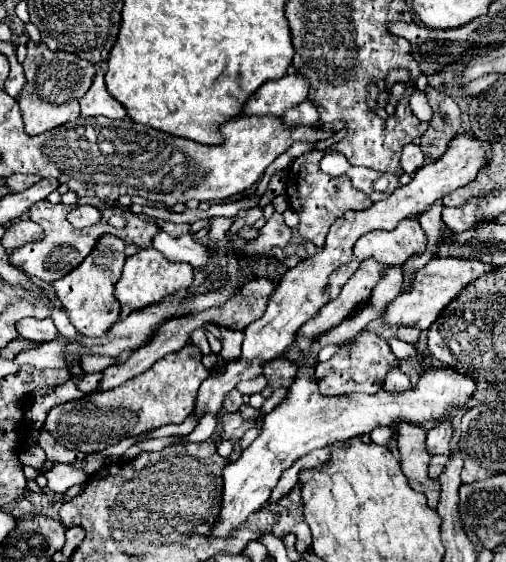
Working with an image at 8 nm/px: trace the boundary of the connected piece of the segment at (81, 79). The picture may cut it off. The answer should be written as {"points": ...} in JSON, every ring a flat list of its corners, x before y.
{"points":[[30,40,28,42,28,56,26,56,22,68,24,68,26,84,16,100,18,100,22,116,24,116,26,134,38,136,46,130,62,126,62,124,76,120,80,116,78,100,90,88,96,66,92,66,86,60,76,58,74,54,52,52,52,50,48,50,46,44,34,44]]}

